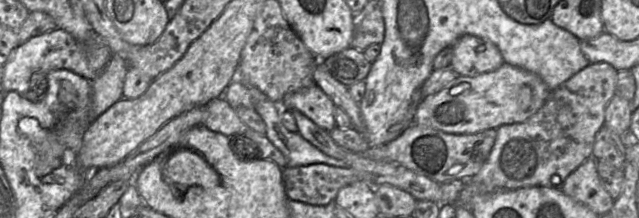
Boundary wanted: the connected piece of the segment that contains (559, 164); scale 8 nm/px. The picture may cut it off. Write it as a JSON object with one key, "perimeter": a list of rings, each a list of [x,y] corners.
{"perimeter":[[[594,63],[589,64],[586,68],[572,76],[566,82],[564,82],[559,87],[551,91],[549,97],[547,98],[544,105],[535,113],[532,117],[527,119],[522,123],[514,123],[509,125],[503,125],[497,129],[497,137],[495,143],[492,147],[492,150],[480,169],[480,171],[474,175],[471,179],[473,182],[480,182],[484,185],[494,185],[497,189],[507,189],[507,190],[516,190],[520,188],[529,188],[529,187],[548,187],[561,189],[563,183],[567,177],[576,170],[581,164],[583,164],[588,158],[593,158],[593,147],[595,143],[595,136],[598,131],[604,126],[605,120],[605,109],[613,96],[615,95],[616,84],[618,79],[618,71],[608,63]]]}

